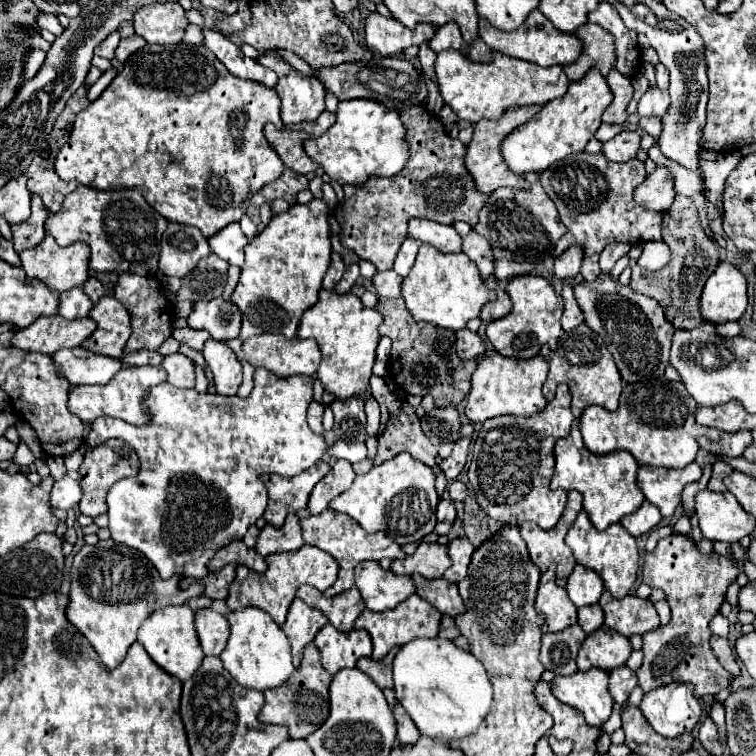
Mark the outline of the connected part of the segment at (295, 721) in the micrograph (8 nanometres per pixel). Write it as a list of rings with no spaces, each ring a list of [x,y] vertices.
[[[309,643],[309,647],[305,647],[303,663],[293,673],[293,679],[289,679],[285,687],[279,687],[279,691],[265,691],[265,705],[259,713],[259,719],[263,723],[285,725],[289,729],[289,737],[305,739],[309,733],[319,729],[329,717],[329,683],[331,675],[321,665],[321,653],[315,647],[315,643]]]

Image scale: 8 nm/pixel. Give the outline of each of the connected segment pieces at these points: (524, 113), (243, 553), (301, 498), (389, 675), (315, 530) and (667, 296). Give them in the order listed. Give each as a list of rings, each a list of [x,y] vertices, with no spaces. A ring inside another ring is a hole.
[[[531,105],[531,107],[517,107],[517,109],[509,109],[501,119],[497,121],[491,121],[491,119],[483,119],[481,123],[475,123],[475,133],[473,133],[473,139],[467,147],[467,155],[465,155],[465,165],[469,169],[469,173],[473,175],[475,179],[475,185],[477,185],[477,191],[481,193],[493,193],[495,189],[499,187],[515,187],[515,189],[527,189],[529,183],[511,173],[507,163],[503,161],[503,155],[501,155],[501,143],[505,139],[505,135],[513,133],[517,127],[521,127],[523,123],[527,123],[537,111],[541,109],[541,105]]]
[[[233,541],[225,547],[221,547],[215,557],[209,561],[209,571],[219,571],[223,569],[225,565],[229,563],[235,563],[235,565],[245,565],[247,569],[251,571],[257,571],[257,573],[265,573],[267,571],[267,563],[261,555],[257,555],[255,549],[249,549],[243,541]]]
[[[319,461],[313,467],[305,469],[303,473],[299,473],[295,477],[289,477],[289,479],[281,477],[281,475],[273,475],[273,473],[261,475],[261,481],[265,483],[265,487],[269,491],[269,503],[263,513],[265,521],[275,527],[281,527],[287,513],[305,509],[307,501],[309,501],[309,493],[325,477],[325,473],[329,469],[331,469],[329,463]]]
[[[395,647],[393,651],[389,651],[389,655],[381,661],[373,661],[369,657],[365,659],[359,659],[357,661],[357,667],[367,673],[381,689],[393,689],[393,659],[395,659],[395,653],[399,651],[399,647]]]
[[[325,509],[323,513],[319,513],[315,517],[301,519],[299,523],[301,523],[301,529],[303,529],[305,543],[323,549],[331,557],[335,557],[335,561],[339,563],[339,579],[325,591],[327,597],[339,595],[339,593],[343,593],[343,591],[347,591],[347,589],[351,589],[355,585],[355,581],[353,581],[353,569],[361,561],[379,561],[383,557],[387,557],[387,559],[393,561],[393,559],[403,559],[405,557],[405,551],[391,537],[387,537],[385,533],[367,533],[349,515],[337,513],[333,509]]]
[[[675,195],[673,205],[663,213],[663,241],[667,241],[671,249],[671,261],[665,265],[665,269],[659,269],[655,273],[649,273],[635,265],[631,285],[635,291],[657,299],[657,303],[665,311],[665,317],[675,329],[695,329],[703,323],[699,313],[699,297],[705,281],[719,263],[719,249],[701,227],[697,207],[689,197]]]

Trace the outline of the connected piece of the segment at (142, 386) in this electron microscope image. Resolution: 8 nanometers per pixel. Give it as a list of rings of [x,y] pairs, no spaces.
[[[143,365],[143,367],[125,367],[121,369],[107,385],[79,385],[71,389],[69,395],[69,411],[73,415],[77,415],[83,423],[93,423],[97,417],[117,417],[123,419],[131,425],[145,425],[149,423],[149,411],[143,405],[143,395],[163,383],[167,379],[165,369],[163,367],[151,367],[151,365]]]

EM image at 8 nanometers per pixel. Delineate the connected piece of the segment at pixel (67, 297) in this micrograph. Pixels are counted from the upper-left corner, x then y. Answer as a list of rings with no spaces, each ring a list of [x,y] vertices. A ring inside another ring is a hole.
[[[75,287],[73,291],[67,291],[65,295],[61,295],[59,315],[63,315],[65,319],[83,319],[89,315],[91,307],[93,307],[91,299],[83,293],[81,287]]]

